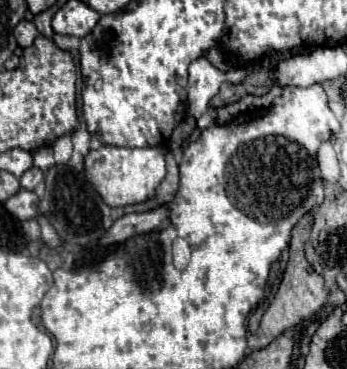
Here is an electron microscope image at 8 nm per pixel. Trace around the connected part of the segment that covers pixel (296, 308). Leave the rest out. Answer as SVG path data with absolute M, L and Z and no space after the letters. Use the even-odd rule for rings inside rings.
M306 216L304 220L300 220L294 230L292 230L292 240L290 240L290 260L288 260L288 266L284 270L284 276L282 276L282 282L280 282L280 288L274 296L274 300L270 302L268 310L264 312L262 316L262 322L260 322L260 328L256 330L256 334L248 334L248 348L250 350L260 350L264 346L268 346L276 336L280 336L284 330L288 328L294 328L296 324L300 324L304 318L310 318L314 316L320 306L328 300L328 292L324 290L324 280L320 274L316 274L312 270L312 266L306 262L304 258L304 244L310 236L310 216Z

